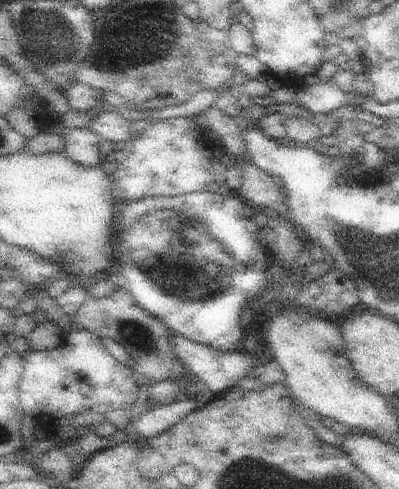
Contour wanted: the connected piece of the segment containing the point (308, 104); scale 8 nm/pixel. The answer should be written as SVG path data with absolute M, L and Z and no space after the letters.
M333 78L320 80L317 85L307 86L306 89L297 92L298 105L303 109L311 111L313 114L327 115L333 114L335 109L343 107L349 103L347 95L333 81Z

